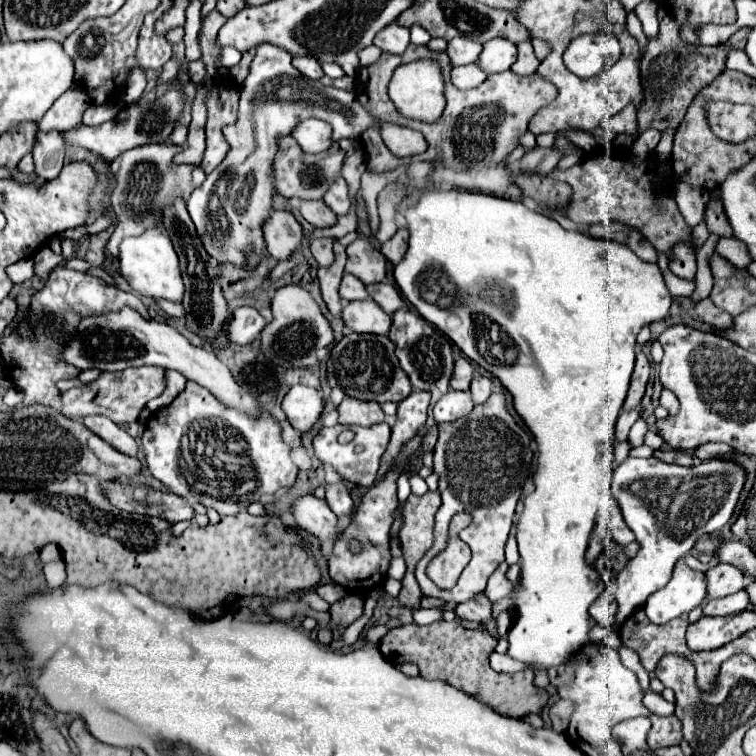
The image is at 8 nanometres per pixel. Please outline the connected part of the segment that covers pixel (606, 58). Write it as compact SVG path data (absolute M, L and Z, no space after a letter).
M612 33L580 35L568 45L564 65L578 77L594 77L616 63L618 57L620 43Z

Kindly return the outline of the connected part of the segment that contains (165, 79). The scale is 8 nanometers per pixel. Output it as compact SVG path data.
M170 59L168 62L165 63L163 66L163 71L161 76L158 80L158 85L160 84L169 84L174 79L177 78L178 75L178 65L176 64L176 61L173 59Z

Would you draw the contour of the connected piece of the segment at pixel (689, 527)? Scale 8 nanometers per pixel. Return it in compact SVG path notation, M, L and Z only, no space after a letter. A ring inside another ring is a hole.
M626 457L618 467L614 467L612 495L618 501L622 517L634 531L642 549L626 563L612 583L610 591L618 601L616 625L612 629L596 625L590 631L592 641L600 641L608 633L618 633L620 625L634 611L642 609L654 591L662 589L670 581L676 561L684 557L702 535L720 531L728 523L740 497L744 479L744 469L720 459L702 461L694 467L680 467L662 463L656 457Z

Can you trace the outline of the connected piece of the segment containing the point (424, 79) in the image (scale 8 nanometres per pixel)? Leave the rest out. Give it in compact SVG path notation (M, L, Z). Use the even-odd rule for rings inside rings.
M418 59L406 65L400 65L390 81L388 87L390 99L394 101L396 109L410 119L418 119L418 121L426 121L432 123L434 119L438 119L446 107L446 97L444 97L444 77L442 77L442 69L440 63L434 59Z

